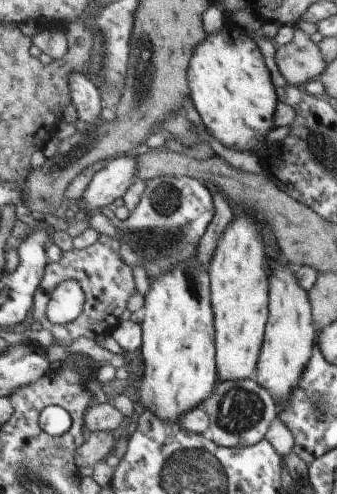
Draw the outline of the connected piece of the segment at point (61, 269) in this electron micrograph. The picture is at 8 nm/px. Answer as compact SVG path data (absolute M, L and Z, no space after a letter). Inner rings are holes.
M104 234L88 249L73 249L63 253L62 260L48 264L46 280L42 282L40 290L46 290L46 294L52 294L63 281L69 279L76 280L80 282L85 291L87 302L84 312L82 312L80 318L72 323L54 325L46 315L50 298L48 299L48 296L40 294L40 304L36 304L34 313L32 312L29 321L33 322L35 320L35 322L40 323L42 329L49 331L55 343L64 348L64 350L72 346L72 342L80 337L97 341L100 338L112 335L121 323L120 316L124 314L130 296L136 292L132 269L121 256L121 242L114 237ZM48 282L50 282L50 286L46 286Z

